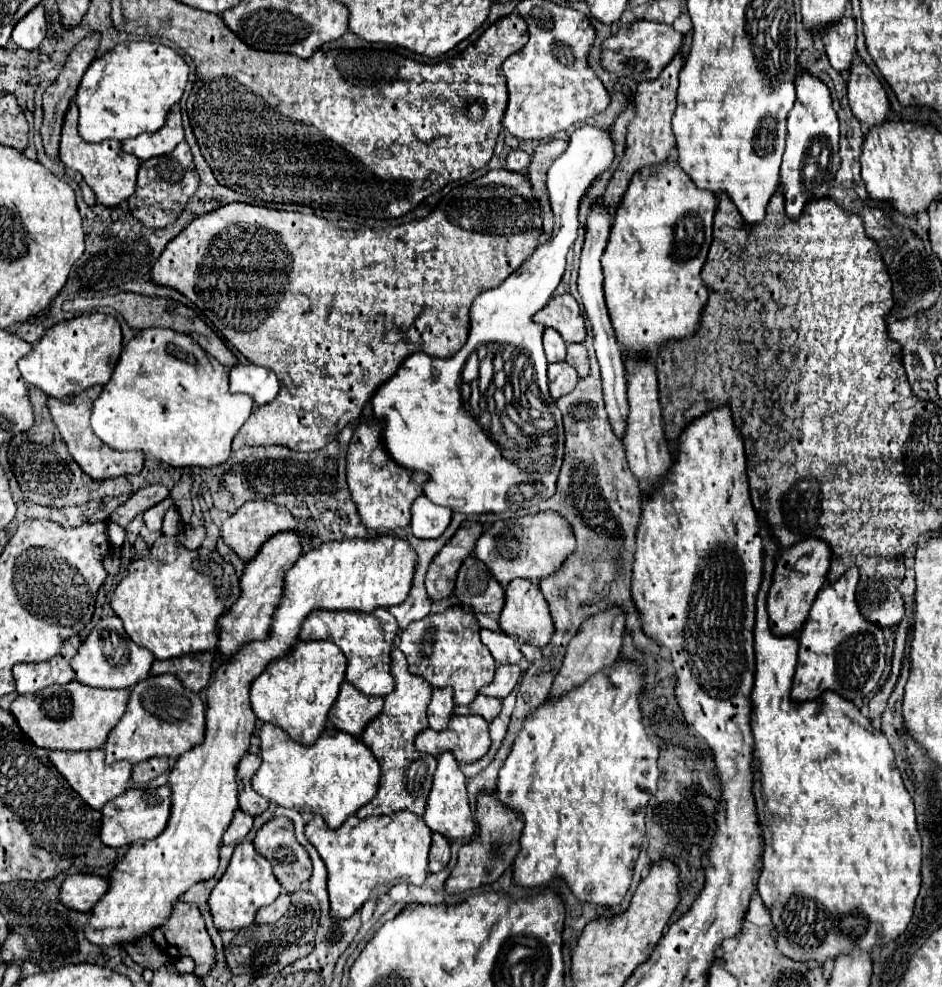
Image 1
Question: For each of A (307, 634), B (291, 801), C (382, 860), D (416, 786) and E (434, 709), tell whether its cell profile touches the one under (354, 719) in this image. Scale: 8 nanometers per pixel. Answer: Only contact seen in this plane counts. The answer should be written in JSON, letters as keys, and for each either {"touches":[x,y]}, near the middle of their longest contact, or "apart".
{"A":{"touches":[361,691]},"B":{"touches":[344,731]},"C":"apart","D":{"touches":[374,718]},"E":"apart"}

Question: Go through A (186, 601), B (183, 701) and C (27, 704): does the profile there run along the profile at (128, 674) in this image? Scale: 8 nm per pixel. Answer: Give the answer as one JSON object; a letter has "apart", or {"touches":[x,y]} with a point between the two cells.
{"A":{"touches":[131,637]},"B":{"touches":[140,680]},"C":{"touches":[99,687]}}

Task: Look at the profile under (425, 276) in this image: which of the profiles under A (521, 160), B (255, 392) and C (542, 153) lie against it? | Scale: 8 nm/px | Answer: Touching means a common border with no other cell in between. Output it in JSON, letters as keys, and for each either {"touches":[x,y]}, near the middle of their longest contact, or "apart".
{"A":{"touches":[514,170]},"B":{"touches":[277,378]},"C":{"touches":[532,188]}}

